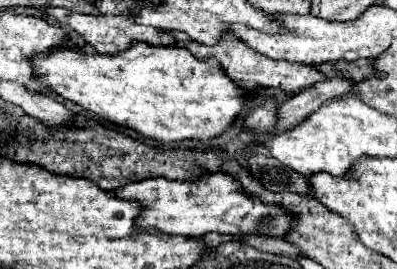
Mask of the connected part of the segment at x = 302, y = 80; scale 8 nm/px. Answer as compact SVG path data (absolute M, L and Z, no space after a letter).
M227 33L217 45L209 47L209 45L199 45L195 43L195 55L199 59L209 59L215 57L221 67L225 69L225 73L235 81L235 83L257 83L261 87L275 87L275 89L283 89L287 93L293 91L301 91L307 87L313 87L315 83L325 81L325 75L317 69L317 67L309 67L309 65L297 65L297 63L289 63L289 61L277 61L271 57L265 57L263 53L251 49L247 43L243 43L237 35Z

